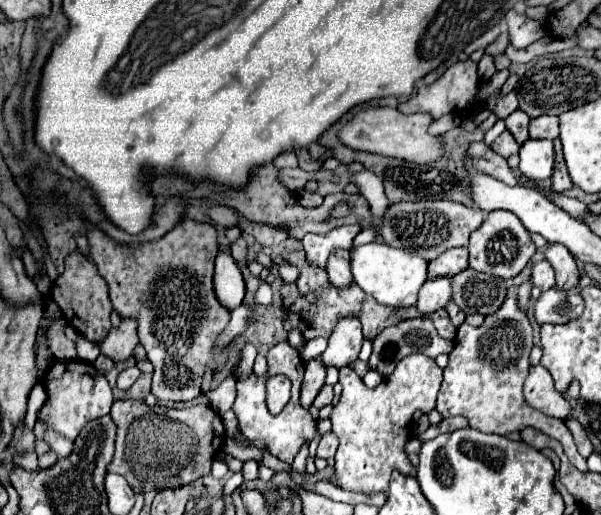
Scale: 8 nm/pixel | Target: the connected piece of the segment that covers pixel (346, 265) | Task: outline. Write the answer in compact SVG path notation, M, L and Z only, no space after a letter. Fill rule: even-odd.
M334 249L328 257L326 263L326 273L328 273L328 281L332 281L332 271L334 271L334 285L342 287L342 285L350 285L352 281L352 273L350 273L350 251L346 249Z

